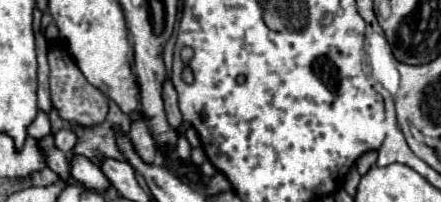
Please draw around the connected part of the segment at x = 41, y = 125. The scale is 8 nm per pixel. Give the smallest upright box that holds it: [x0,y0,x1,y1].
[27,112,52,139]

